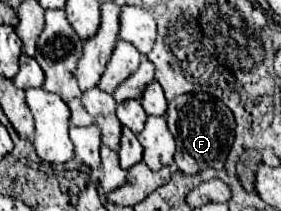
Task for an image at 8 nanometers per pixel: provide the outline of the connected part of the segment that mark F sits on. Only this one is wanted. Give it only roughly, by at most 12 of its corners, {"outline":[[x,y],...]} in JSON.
{"outline":[[206,92],[168,102],[180,172],[220,170],[234,116]]}

